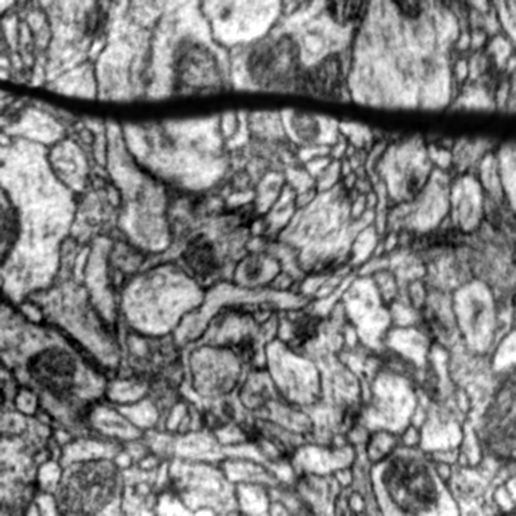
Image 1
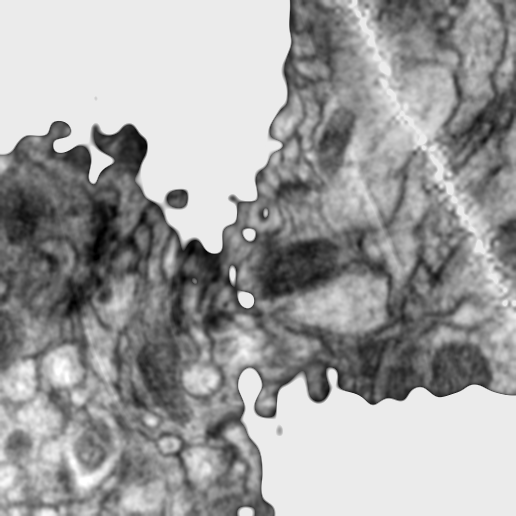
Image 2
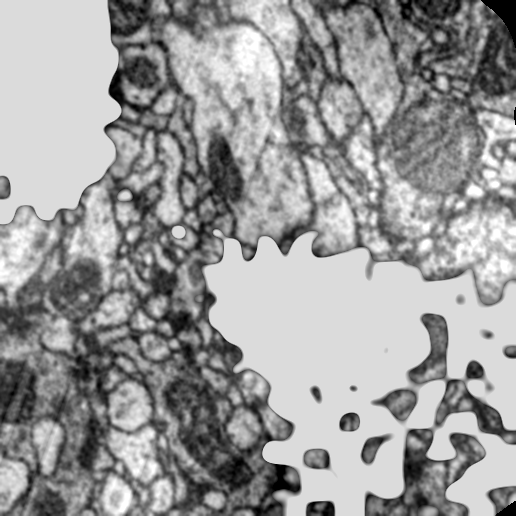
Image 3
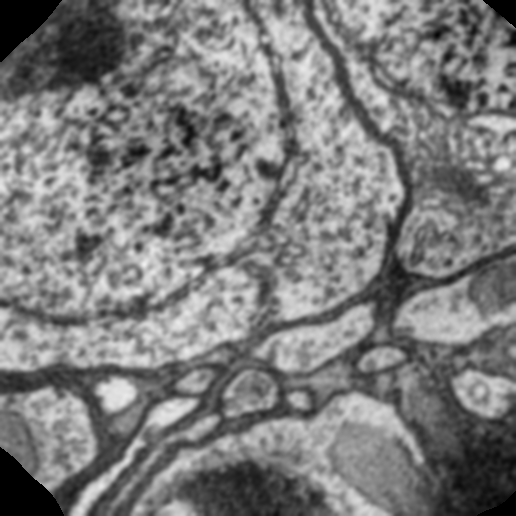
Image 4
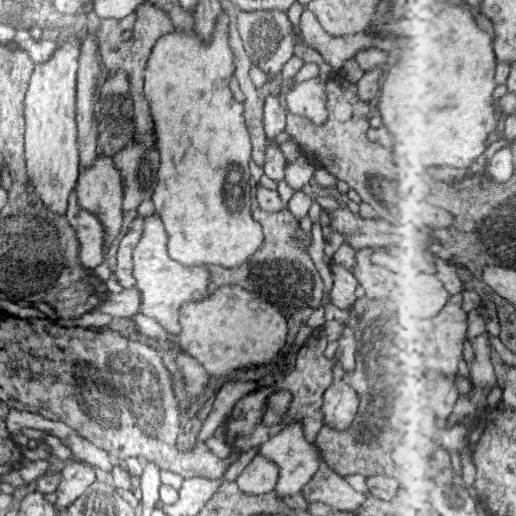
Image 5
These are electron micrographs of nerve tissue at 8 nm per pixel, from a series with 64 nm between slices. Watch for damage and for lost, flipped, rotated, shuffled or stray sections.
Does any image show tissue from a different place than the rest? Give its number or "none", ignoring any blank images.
4

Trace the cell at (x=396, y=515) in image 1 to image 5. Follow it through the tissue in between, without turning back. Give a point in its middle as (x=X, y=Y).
(x=456, y=507)

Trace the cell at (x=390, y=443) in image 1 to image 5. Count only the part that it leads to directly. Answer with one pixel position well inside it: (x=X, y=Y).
(x=440, y=394)

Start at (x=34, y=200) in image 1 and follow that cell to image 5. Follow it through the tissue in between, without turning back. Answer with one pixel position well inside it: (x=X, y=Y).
(x=50, y=137)

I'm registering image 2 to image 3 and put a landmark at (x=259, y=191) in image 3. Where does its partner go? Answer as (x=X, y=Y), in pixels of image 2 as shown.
(x=351, y=192)

